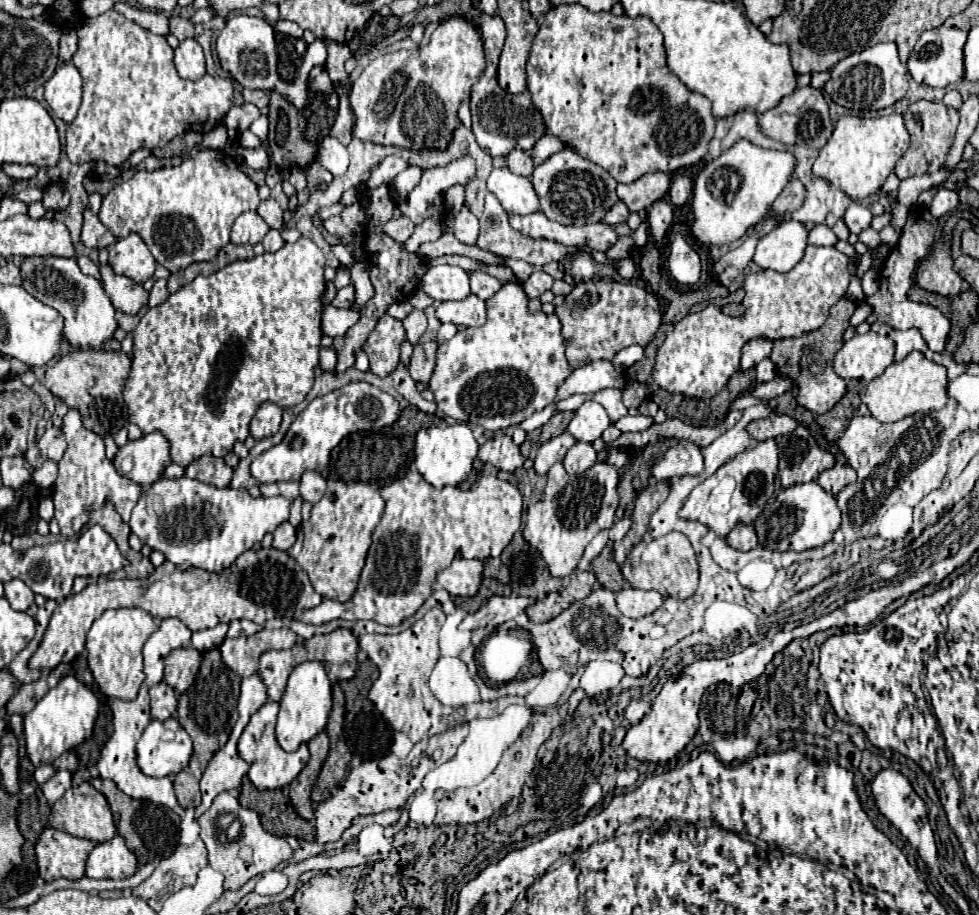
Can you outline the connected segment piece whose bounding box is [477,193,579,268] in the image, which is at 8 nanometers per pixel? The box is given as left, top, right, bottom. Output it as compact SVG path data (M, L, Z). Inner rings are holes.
M488 193L485 197L485 212L481 216L481 230L479 230L479 238L477 238L477 246L483 250L491 250L493 254L505 256L505 258L521 258L529 264L533 264L535 268L541 268L547 262L563 262L565 258L573 256L579 248L577 246L563 246L559 242L553 240L533 240L529 236L523 236L521 232L513 230L507 222L507 212L503 210L503 206L499 204L499 200Z

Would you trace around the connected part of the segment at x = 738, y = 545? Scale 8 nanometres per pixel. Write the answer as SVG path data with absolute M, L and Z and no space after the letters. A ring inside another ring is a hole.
M737 524L727 536L725 536L727 544L735 550L751 550L757 546L757 536L753 526L747 524Z

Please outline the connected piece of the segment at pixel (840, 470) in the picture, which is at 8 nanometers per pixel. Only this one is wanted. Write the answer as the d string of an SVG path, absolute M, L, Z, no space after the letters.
M837 464L837 466L829 468L829 470L823 470L819 474L819 478L817 478L817 484L823 490L831 492L833 496L837 496L839 490L845 488L847 484L851 484L855 478L857 478L857 474L855 474L855 470L851 466L839 466Z

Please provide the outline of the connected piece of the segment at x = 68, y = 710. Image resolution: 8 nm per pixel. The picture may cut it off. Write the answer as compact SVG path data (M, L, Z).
M67 674L55 688L51 688L31 712L23 718L25 728L25 740L27 740L27 756L33 762L33 766L39 764L51 764L57 756L63 752L79 746L83 740L87 740L93 732L93 724L97 720L99 702L95 694L85 688L83 682L79 682L75 676Z

